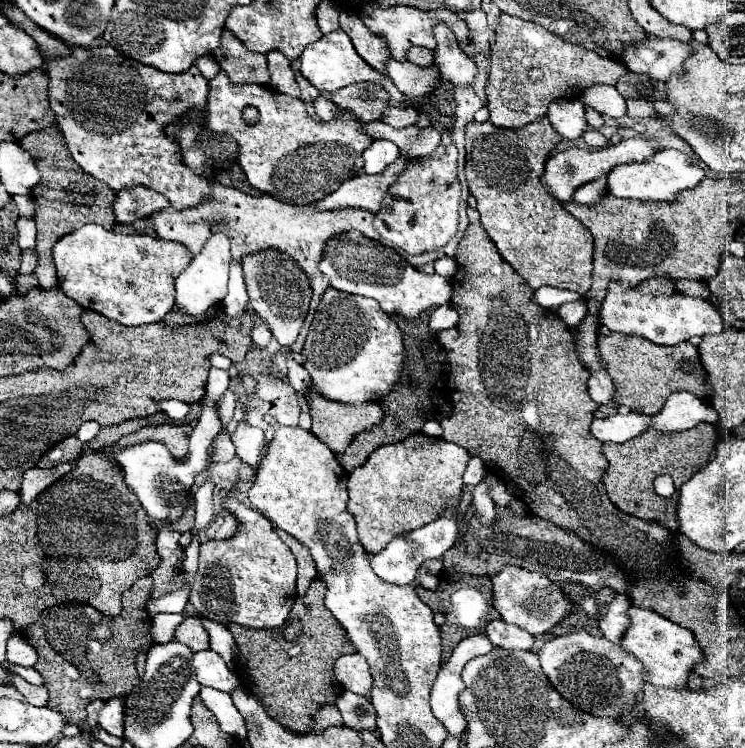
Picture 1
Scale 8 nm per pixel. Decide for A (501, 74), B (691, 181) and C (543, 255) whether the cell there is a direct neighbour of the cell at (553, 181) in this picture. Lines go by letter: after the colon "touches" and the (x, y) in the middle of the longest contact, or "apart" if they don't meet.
A: apart
B: touches (633, 163)
C: touches (544, 186)

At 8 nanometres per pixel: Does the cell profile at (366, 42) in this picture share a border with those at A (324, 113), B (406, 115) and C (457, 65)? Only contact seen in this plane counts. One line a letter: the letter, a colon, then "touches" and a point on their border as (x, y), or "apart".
A: apart
B: apart
C: apart

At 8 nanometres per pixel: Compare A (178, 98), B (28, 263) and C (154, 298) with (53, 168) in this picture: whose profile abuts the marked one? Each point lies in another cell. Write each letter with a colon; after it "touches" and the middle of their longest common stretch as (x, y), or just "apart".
A: touches (80, 165)
B: touches (38, 259)
C: touches (69, 233)

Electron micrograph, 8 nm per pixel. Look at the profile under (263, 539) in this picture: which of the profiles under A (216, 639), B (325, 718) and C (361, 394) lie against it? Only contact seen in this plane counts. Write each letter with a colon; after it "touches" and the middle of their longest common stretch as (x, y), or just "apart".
A: touches (213, 619)
B: apart
C: apart

